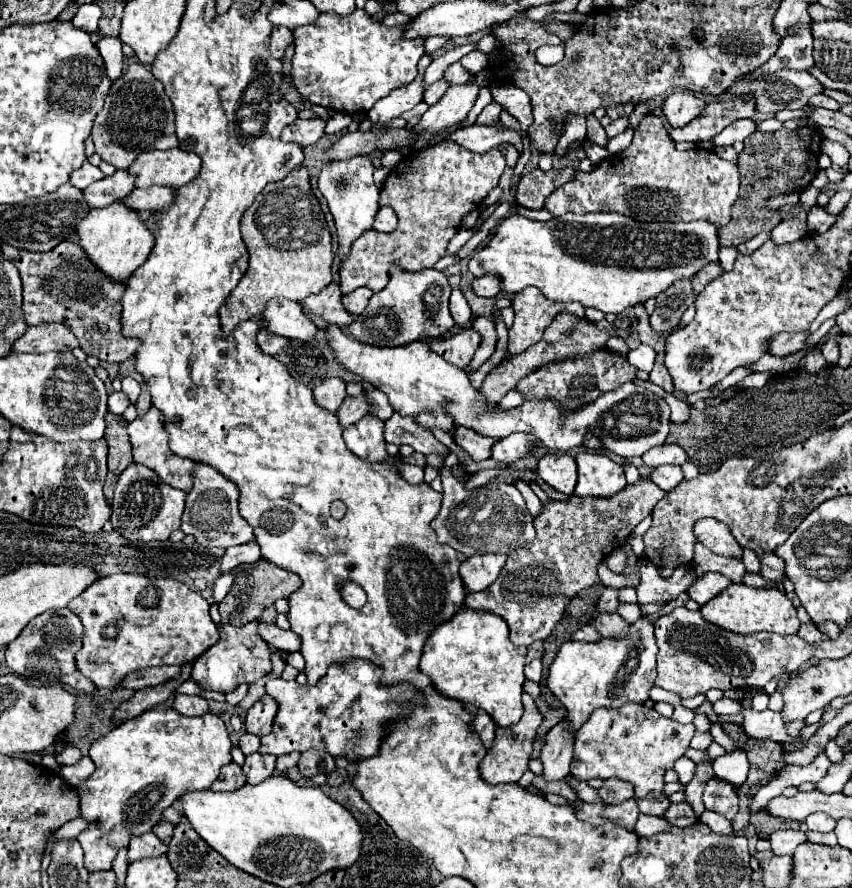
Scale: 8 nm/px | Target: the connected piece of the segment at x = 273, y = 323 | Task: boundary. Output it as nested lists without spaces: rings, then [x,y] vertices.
[[[271,299],[267,303],[267,309],[263,311],[261,319],[269,321],[269,331],[289,337],[289,339],[299,339],[299,341],[309,341],[317,333],[317,325],[299,309],[297,301],[289,299]]]

